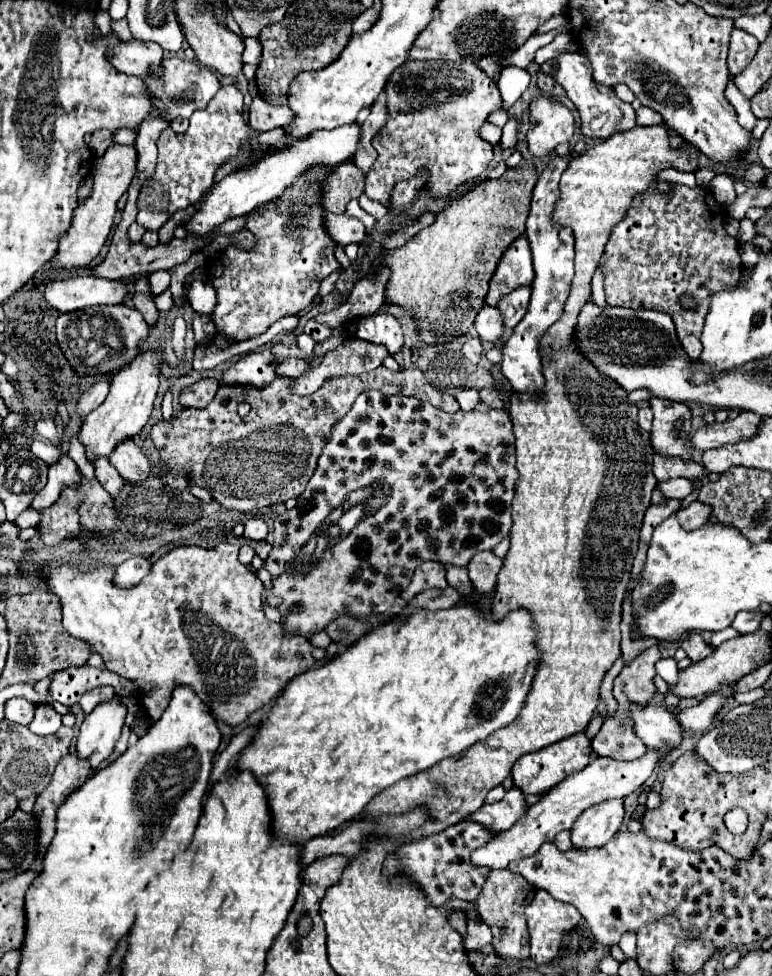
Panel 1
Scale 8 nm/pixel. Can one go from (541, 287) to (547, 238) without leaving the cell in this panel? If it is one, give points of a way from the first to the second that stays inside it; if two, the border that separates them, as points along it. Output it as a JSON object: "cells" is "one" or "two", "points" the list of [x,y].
{"cells":"one","points":[[546,263]]}

